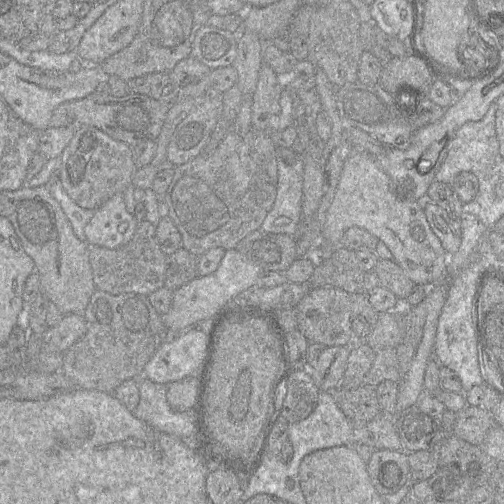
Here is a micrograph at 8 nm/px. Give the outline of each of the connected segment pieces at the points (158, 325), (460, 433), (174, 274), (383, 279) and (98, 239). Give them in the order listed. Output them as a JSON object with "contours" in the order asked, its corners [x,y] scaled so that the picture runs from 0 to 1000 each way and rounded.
{"contours":[[[[190,573],[163,621],[173,649],[169,663],[125,700],[121,738],[153,770],[224,780],[244,758],[282,748],[288,724],[335,671],[321,627],[310,619],[292,587],[270,581],[224,585]]],[[[927,804],[903,817],[899,861],[937,883],[952,883],[978,845],[986,843],[972,815]]],[[[357,490],[329,510],[329,552],[325,567],[345,579],[393,548],[393,512]]],[[[752,514],[740,538],[752,554],[752,567],[774,575],[790,595],[808,597],[823,563],[782,516]]],[[[232,383],[190,415],[169,448],[171,482],[214,494],[234,494],[264,470],[274,440],[258,425],[244,383]]]]}

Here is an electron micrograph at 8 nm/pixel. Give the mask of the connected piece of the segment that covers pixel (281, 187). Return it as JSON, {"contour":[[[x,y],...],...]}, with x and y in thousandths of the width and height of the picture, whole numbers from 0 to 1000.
{"contour":[[[548,300],[548,317],[550,317],[550,339],[552,339],[548,391],[536,419],[530,423],[514,456],[526,458],[532,462],[571,464],[571,466],[583,468],[597,437],[601,435],[599,389],[601,389],[603,325],[599,321],[599,310],[597,310],[597,313],[591,315],[583,325],[573,327],[565,323],[565,319],[556,310],[550,310],[550,300]]]}

